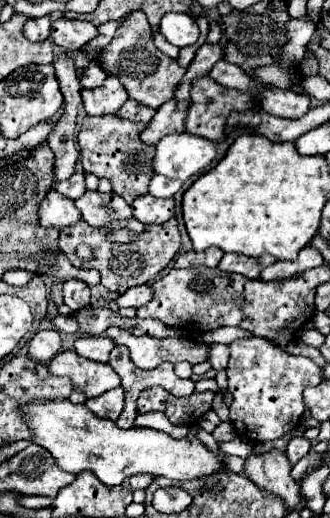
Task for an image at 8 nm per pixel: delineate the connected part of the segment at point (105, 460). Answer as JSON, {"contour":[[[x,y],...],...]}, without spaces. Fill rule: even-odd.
{"contour":[[[69,399],[31,401],[21,409],[21,415],[33,431],[31,443],[45,447],[61,469],[75,475],[91,471],[105,485],[119,485],[137,473],[187,481],[227,469],[221,457],[211,453],[199,439],[173,439],[167,433],[141,427],[119,429],[113,421],[97,417],[85,405],[73,405]]]}

